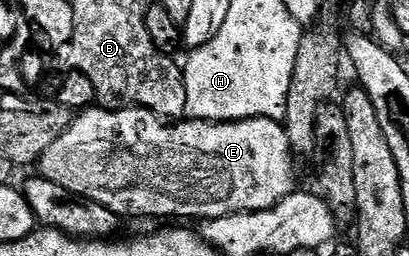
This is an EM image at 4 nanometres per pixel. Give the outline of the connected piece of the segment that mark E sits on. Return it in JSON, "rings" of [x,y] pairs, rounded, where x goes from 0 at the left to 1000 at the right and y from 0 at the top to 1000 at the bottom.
{"rings":[[[232,410],[198,441],[183,445],[171,473],[171,500],[103,602],[88,652],[98,660],[100,695],[117,707],[137,707],[137,723],[156,723],[166,754],[186,754],[208,777],[244,785],[274,832],[301,848],[315,840],[359,840],[367,855],[535,855],[550,840],[592,840],[599,824],[643,824],[665,801],[682,793],[694,770],[716,762],[724,742],[719,719],[719,633],[721,609],[709,586],[709,555],[699,531],[697,492],[675,465],[589,465],[565,480],[521,480],[496,465],[447,461],[443,473],[425,473],[408,488],[389,453],[374,449],[362,426],[350,418],[293,418],[286,426],[262,426],[247,410]]]}

